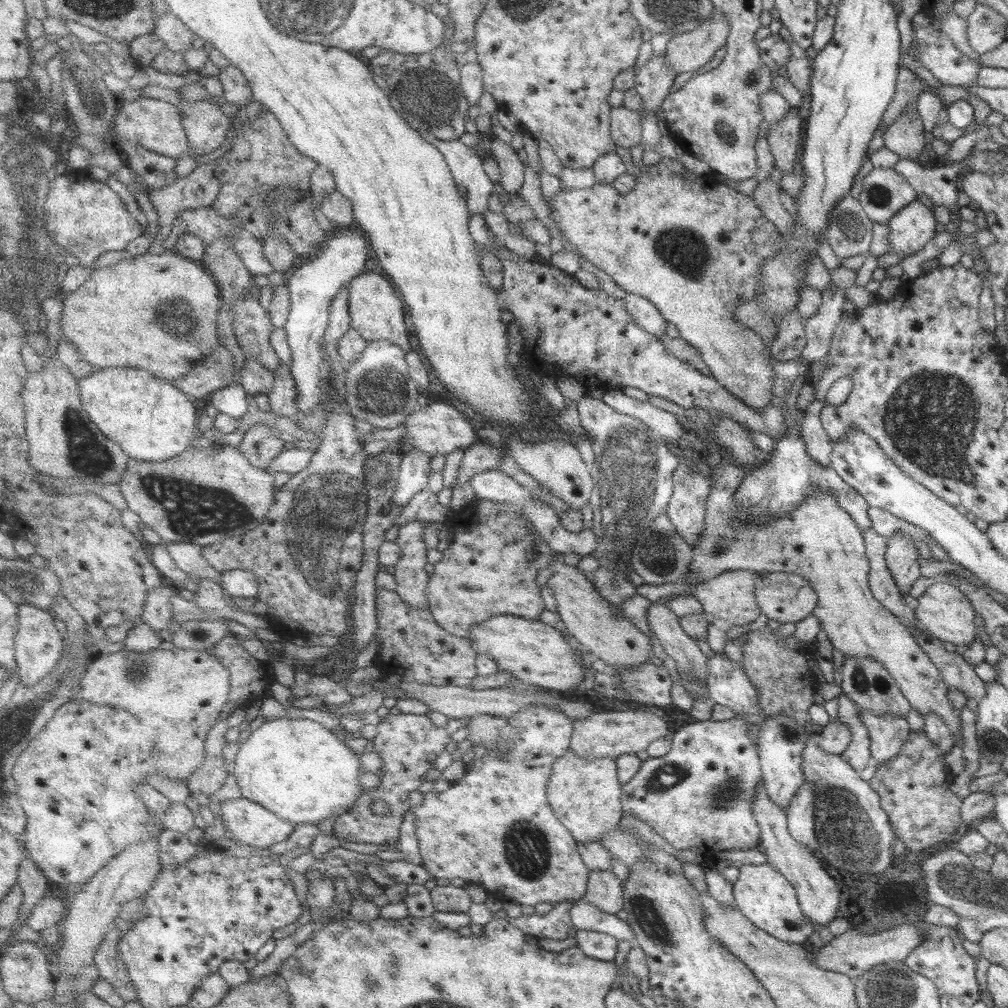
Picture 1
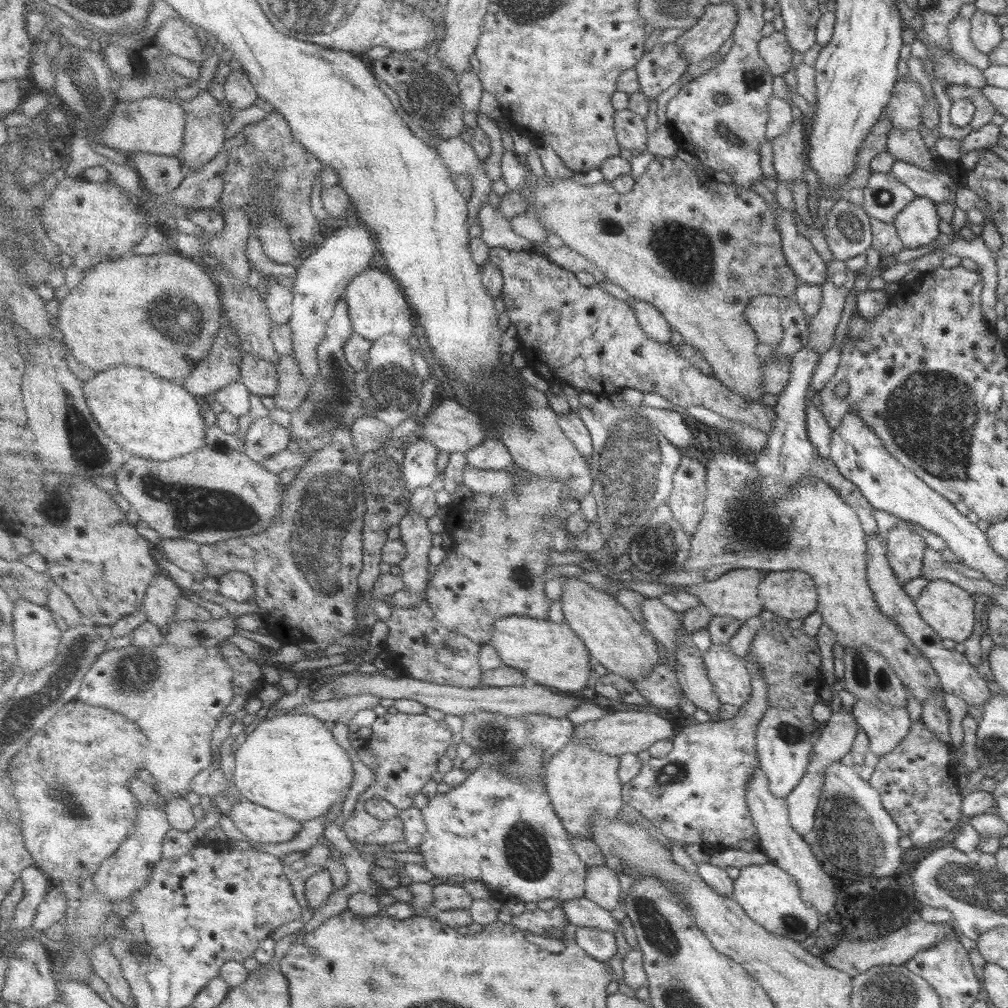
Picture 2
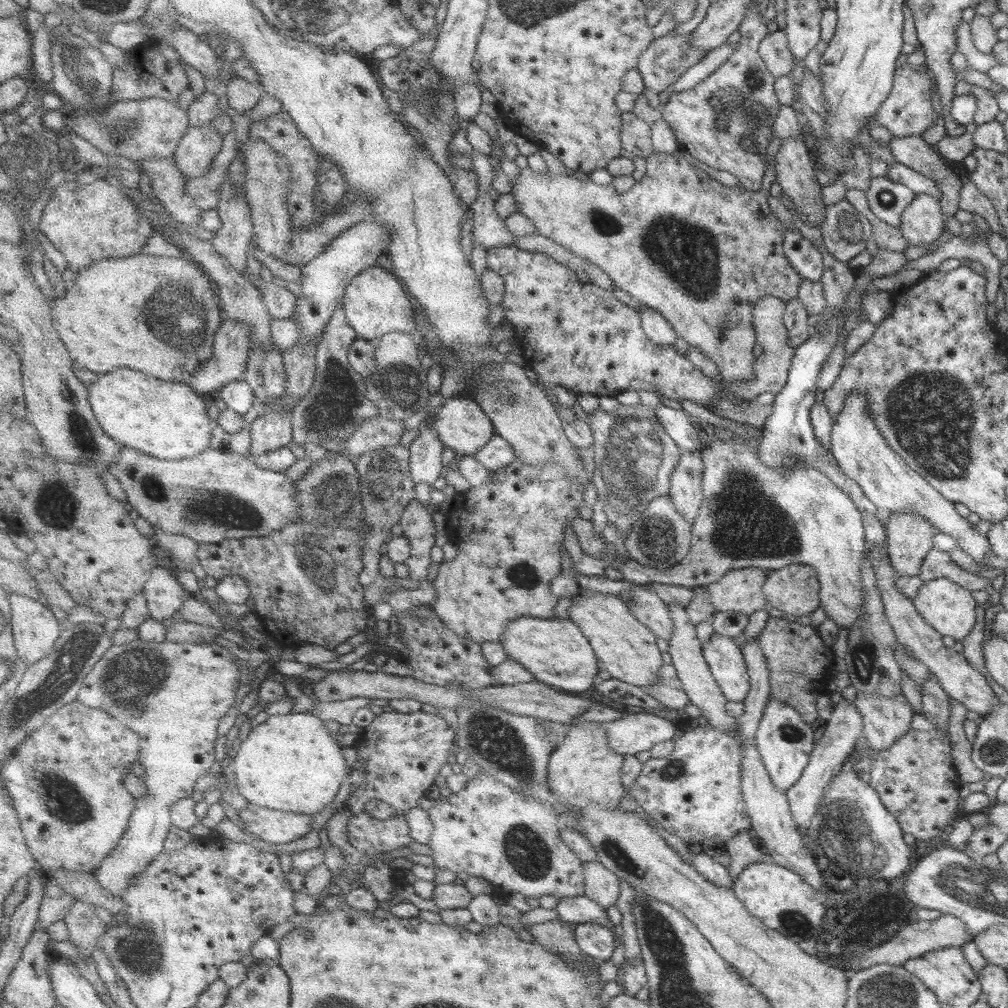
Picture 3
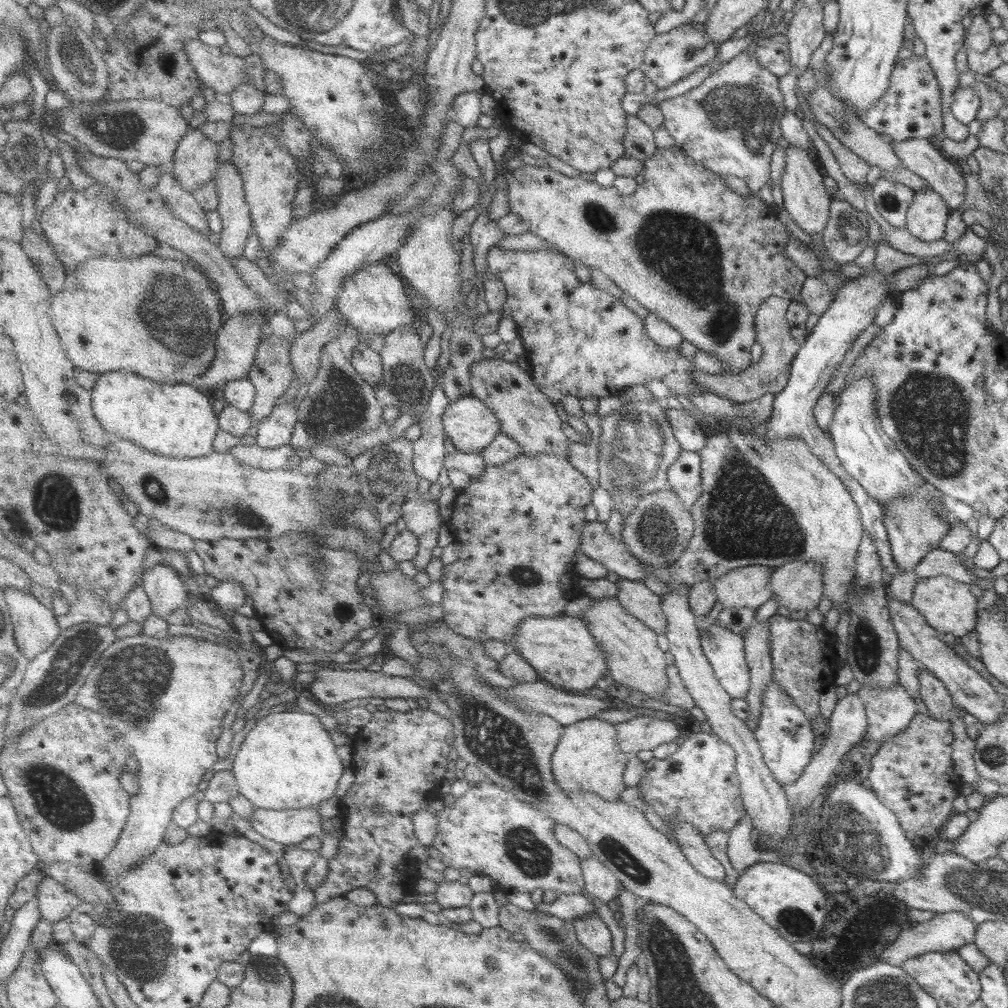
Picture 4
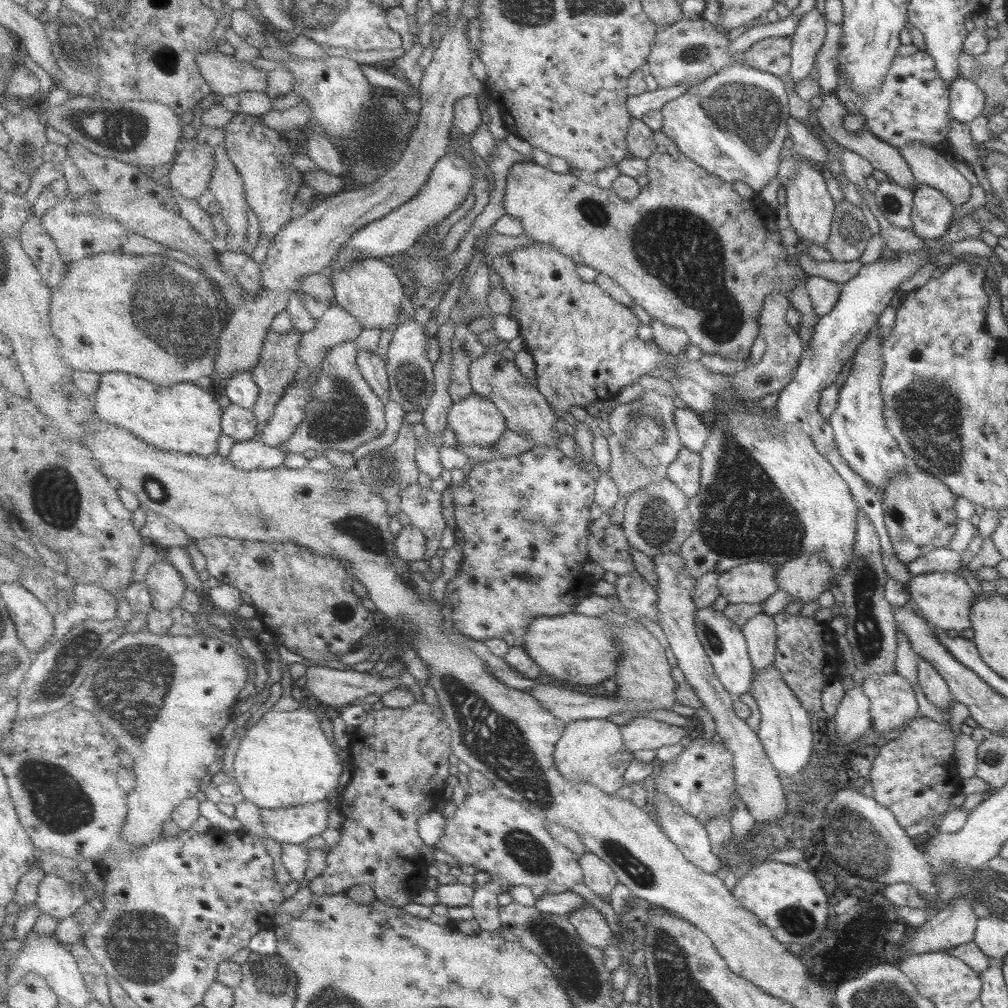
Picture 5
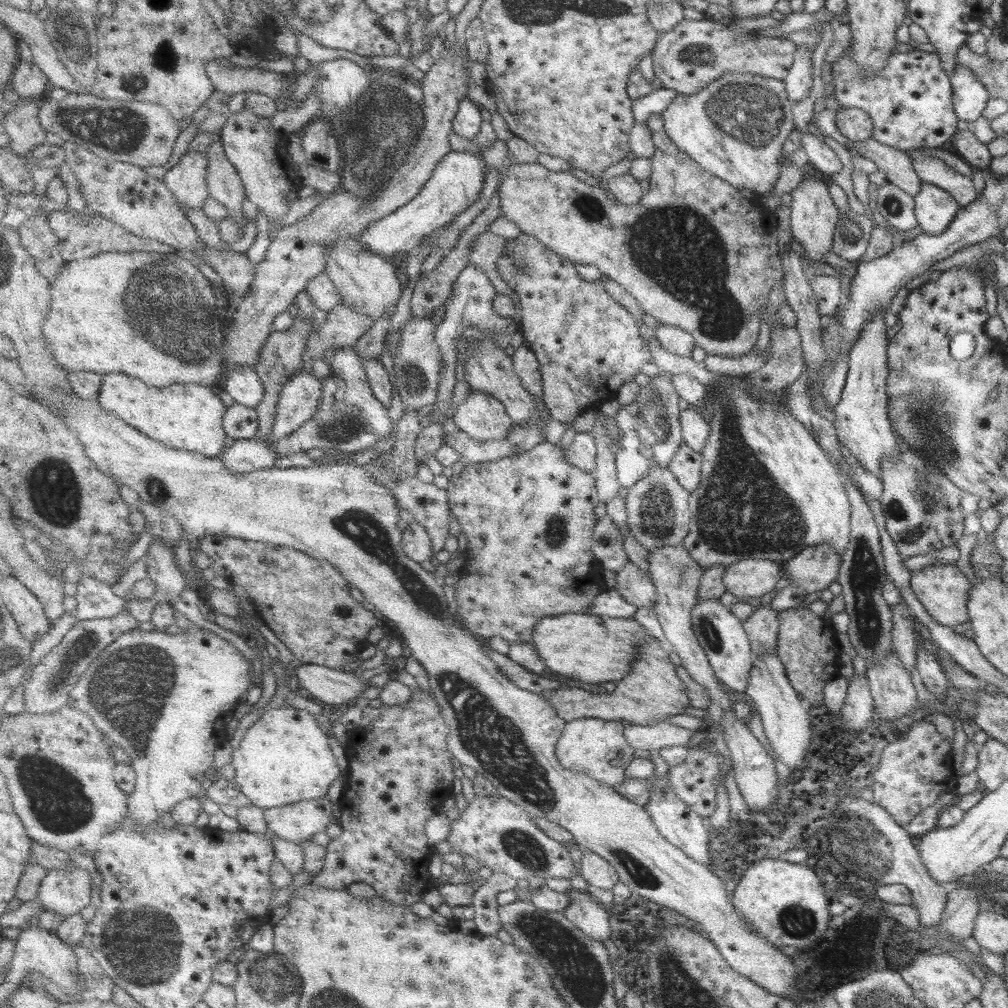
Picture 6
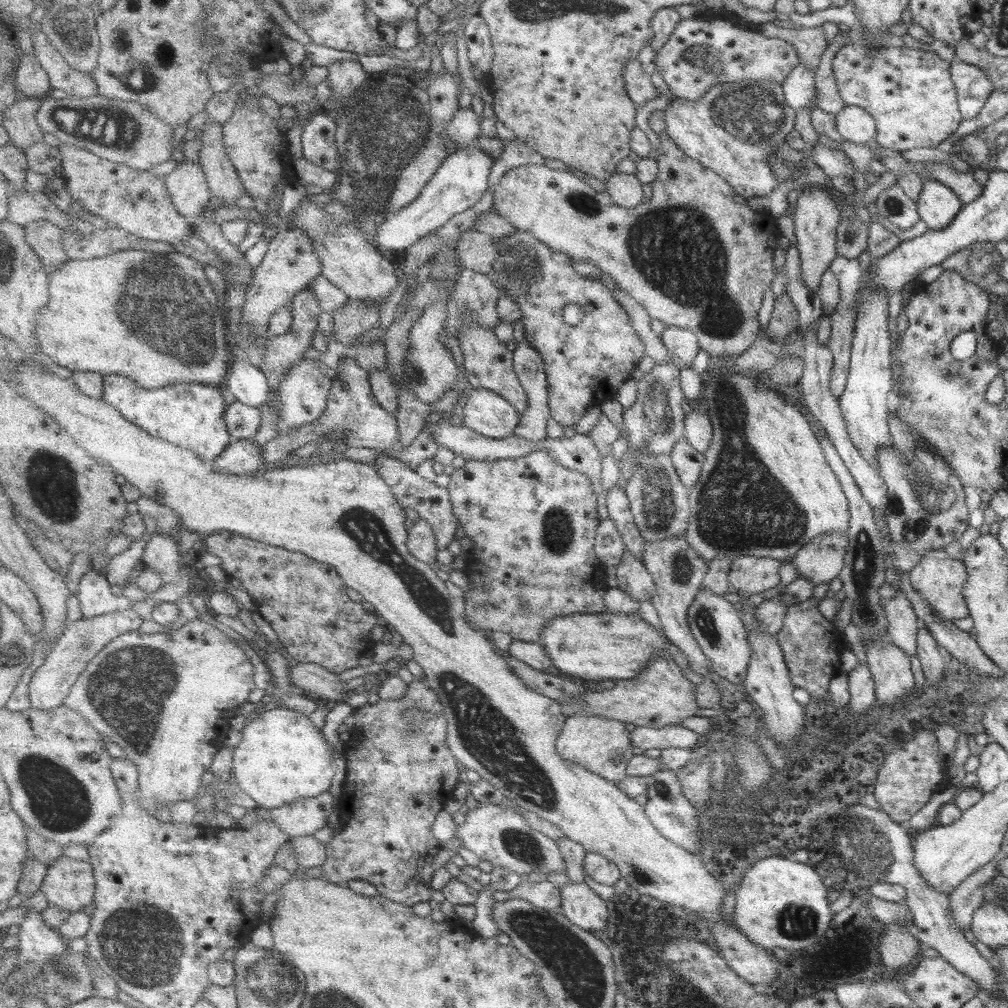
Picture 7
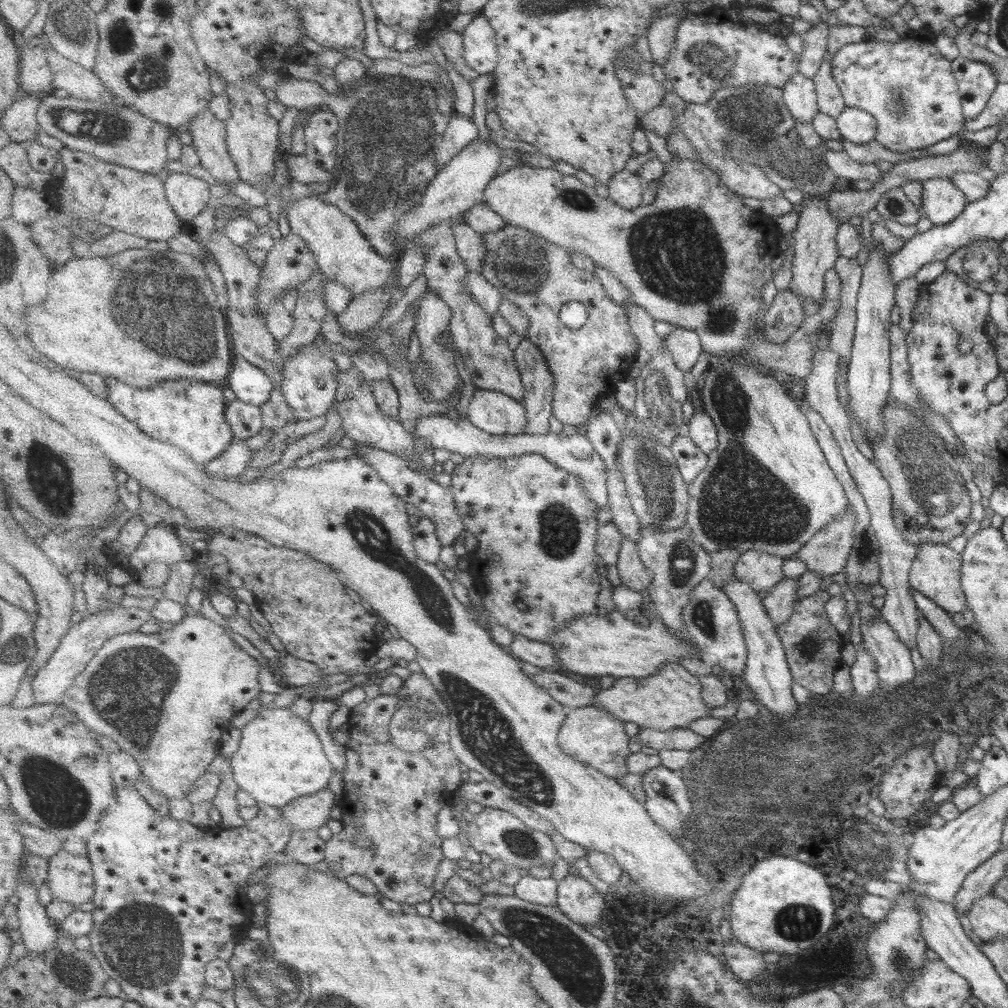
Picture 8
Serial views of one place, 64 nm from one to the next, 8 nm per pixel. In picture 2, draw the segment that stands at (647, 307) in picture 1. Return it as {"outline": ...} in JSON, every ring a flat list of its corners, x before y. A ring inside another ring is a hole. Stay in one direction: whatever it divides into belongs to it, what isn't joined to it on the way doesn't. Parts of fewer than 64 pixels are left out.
{"outline":[[635,299,633,306,639,315,639,323,649,335,663,343,671,342,673,328,668,323,666,315,654,303]]}

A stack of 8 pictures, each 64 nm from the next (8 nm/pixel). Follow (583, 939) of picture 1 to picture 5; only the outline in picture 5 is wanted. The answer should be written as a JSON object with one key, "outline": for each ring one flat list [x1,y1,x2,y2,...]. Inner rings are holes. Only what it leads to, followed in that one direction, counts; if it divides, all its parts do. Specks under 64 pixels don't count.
{"outline":[[587,902,584,908,572,912,569,917,575,923,580,934,592,946,598,946,600,950,606,950,612,942,616,942,614,932,610,928,610,922,606,920,606,916,594,904]]}

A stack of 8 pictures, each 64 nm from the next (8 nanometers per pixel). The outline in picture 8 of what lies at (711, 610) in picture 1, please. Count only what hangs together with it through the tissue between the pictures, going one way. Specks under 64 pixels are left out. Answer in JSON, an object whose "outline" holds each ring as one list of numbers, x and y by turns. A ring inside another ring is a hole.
{"outline":[[749,551,739,556,733,576,740,583,748,583,756,592,769,591,785,578,782,558,775,555]]}

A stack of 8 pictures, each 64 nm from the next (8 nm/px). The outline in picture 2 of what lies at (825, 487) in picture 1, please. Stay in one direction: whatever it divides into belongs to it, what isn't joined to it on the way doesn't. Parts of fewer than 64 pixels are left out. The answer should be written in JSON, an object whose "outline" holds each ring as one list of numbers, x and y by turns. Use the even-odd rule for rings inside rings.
{"outline":[[804,346,800,352,791,357,788,384,779,396,776,406,773,407,777,418,774,420,774,428,767,434,768,440,763,449,763,455,760,458,754,458,754,466,760,472,760,479,758,479,758,483,753,488,754,496,765,504,768,504,768,502,776,504,800,480,804,482,804,480,814,476,814,478,826,482,854,510,854,514,856,514,863,532,867,536,878,535,879,532,873,517,874,508,872,504,862,496,857,486,854,486,852,482,846,480,840,474,836,464,830,458,820,458,818,452,814,450,814,446,808,440,808,430,806,430,807,390,812,385,812,375,819,359,820,354,810,350,808,346]]}

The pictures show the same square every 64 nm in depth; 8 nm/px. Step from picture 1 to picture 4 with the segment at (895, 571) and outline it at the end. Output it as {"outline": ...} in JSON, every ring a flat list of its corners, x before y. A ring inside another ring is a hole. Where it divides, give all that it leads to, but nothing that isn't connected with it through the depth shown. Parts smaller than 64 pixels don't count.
{"outline":[[932,484,918,486,918,492,914,492,909,498,898,498,883,508,883,524,889,538,891,556,894,565,903,572,912,572,926,554,940,547,941,539,947,534,946,524,935,516,934,507,938,505,938,495,942,496,942,492]]}

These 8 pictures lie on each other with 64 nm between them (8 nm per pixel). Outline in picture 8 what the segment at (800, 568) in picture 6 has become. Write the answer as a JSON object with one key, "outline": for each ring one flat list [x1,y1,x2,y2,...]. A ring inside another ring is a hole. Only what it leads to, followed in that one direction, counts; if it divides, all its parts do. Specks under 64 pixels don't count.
{"outline":[[848,506,839,520,824,526,800,548,795,558,804,563,808,572,823,579,843,571,854,543,853,512]]}

